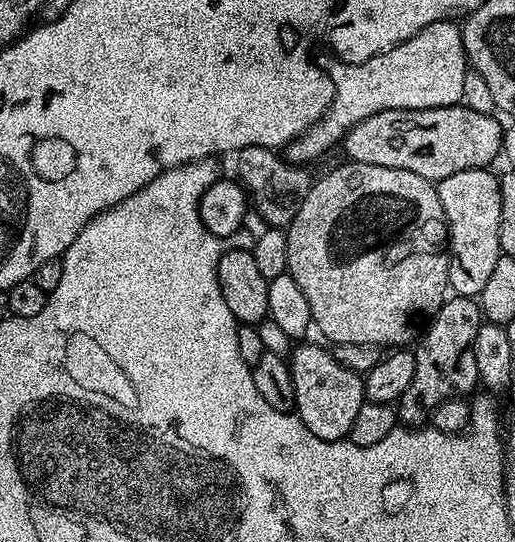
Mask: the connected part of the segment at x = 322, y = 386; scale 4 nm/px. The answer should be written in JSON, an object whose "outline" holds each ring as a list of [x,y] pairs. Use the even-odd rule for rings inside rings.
{"outline":[[[303,341],[292,355],[289,355],[289,366],[293,377],[295,394],[294,414],[303,429],[334,443],[346,440],[353,429],[357,409],[365,402],[363,394],[363,376],[341,366],[334,354],[326,346],[318,347],[315,343]]]}

